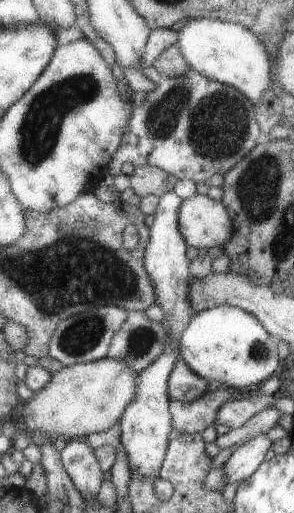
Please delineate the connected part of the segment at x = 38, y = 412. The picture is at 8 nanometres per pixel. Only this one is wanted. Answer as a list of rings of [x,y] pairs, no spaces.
[[[100,359],[89,363],[76,363],[63,367],[52,375],[51,381],[42,390],[37,390],[30,400],[22,400],[23,419],[26,429],[22,429],[34,440],[51,440],[65,438],[65,440],[80,440],[94,432],[102,432],[110,428],[121,419],[124,409],[135,397],[139,387],[138,373],[128,368],[123,361],[117,359]]]

